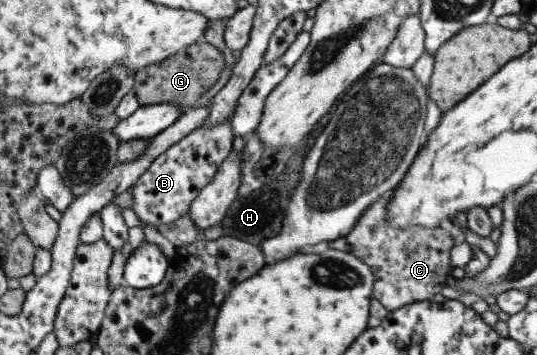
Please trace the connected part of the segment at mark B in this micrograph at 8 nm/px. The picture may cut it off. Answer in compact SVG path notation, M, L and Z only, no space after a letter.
M231 117L211 127L191 130L191 133L170 145L147 166L144 173L129 188L132 193L132 204L129 208L141 221L156 228L159 224L171 223L171 220L188 211L199 190L211 181L215 170L231 151L233 138L230 123Z

